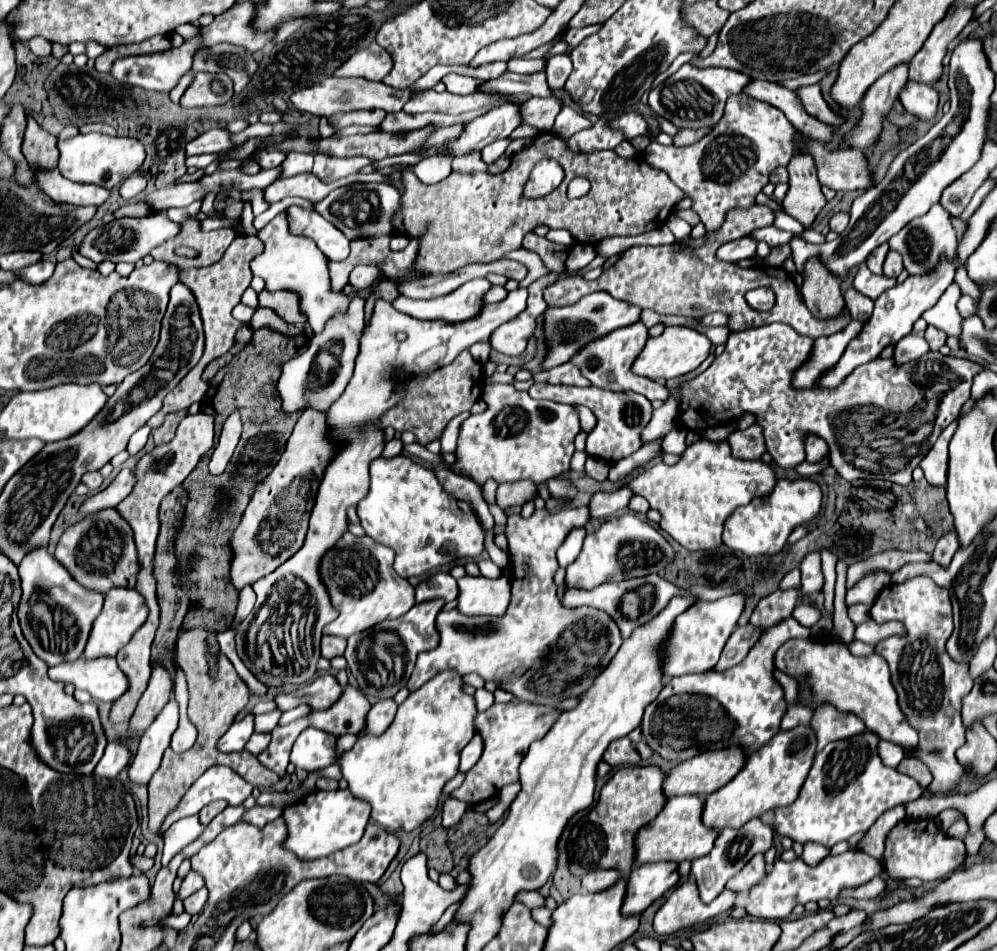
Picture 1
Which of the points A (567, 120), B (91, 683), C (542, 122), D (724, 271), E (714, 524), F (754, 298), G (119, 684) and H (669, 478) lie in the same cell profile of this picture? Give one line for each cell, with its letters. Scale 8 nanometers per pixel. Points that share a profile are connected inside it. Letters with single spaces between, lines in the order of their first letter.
A
B G
C
D
E H
F

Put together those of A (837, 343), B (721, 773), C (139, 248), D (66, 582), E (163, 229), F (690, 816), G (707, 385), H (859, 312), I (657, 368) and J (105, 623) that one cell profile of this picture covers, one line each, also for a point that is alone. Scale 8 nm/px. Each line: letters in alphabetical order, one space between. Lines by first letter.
A
B
C E
D
F
G
H
I
J

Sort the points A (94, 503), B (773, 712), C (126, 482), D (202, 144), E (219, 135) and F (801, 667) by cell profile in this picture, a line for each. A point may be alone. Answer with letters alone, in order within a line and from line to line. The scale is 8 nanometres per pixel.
A C
B
D E
F

